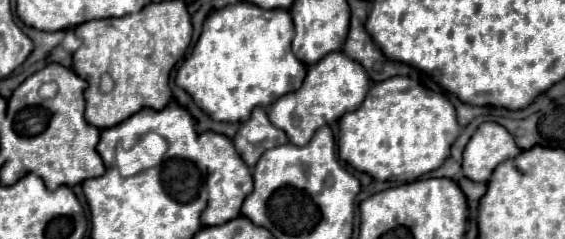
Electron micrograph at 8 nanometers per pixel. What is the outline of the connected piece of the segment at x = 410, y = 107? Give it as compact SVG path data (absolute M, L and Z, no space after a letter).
M391 77L375 83L365 101L339 119L338 156L377 181L409 183L437 169L447 159L457 135L455 107L443 93L435 93L411 77Z

